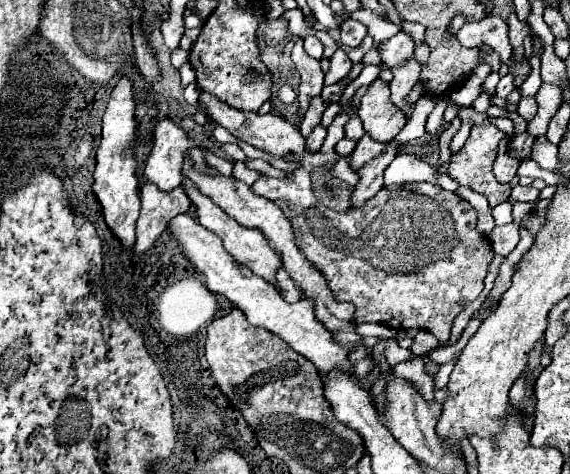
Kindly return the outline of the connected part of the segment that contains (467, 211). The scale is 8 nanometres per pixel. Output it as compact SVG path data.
M207 91L199 95L199 103L207 109L213 121L223 125L237 139L251 143L257 149L265 149L273 155L285 157L287 153L293 151L295 159L301 161L301 169L289 175L287 181L261 177L251 187L251 191L271 201L283 199L287 203L287 207L291 209L291 225L295 229L297 243L301 245L305 257L321 273L327 275L329 289L333 291L333 297L337 301L347 301L355 305L357 323L381 323L391 329L425 329L433 333L441 343L449 341L455 317L479 297L479 293L483 291L483 279L495 257L489 239L477 231L477 211L465 199L461 199L453 191L445 191L431 183L405 183L405 185L383 187L361 209L349 209L345 213L331 211L329 207L321 205L313 195L309 173L317 165L323 165L325 163L323 159L337 159L334 146L345 136L344 127L349 120L346 113L336 116L327 128L327 136L322 148L315 155L311 155L305 151L305 139L301 137L297 127L281 117L275 117L271 113L259 115L249 111L237 111L221 103L221 99L207 95Z

